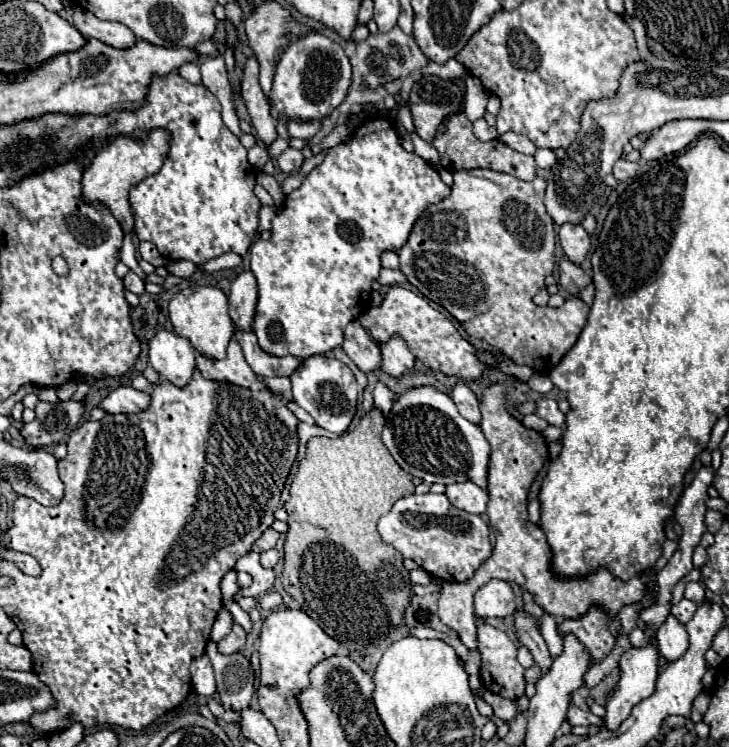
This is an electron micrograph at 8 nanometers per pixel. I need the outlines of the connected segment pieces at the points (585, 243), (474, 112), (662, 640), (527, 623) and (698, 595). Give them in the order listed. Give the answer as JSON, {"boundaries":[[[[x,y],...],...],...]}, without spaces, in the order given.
{"boundaries":[[[[564,223],[560,227],[560,233],[558,233],[558,239],[560,239],[560,245],[562,245],[562,251],[564,255],[574,263],[574,265],[580,265],[588,251],[590,251],[590,237],[588,233],[584,231],[582,225],[572,225],[572,223]]],[[[470,75],[466,79],[466,101],[464,101],[464,115],[474,123],[476,119],[480,119],[486,111],[486,103],[488,103],[488,91],[486,87],[480,83],[480,79],[476,79],[474,75]]],[[[672,613],[658,627],[656,639],[658,639],[658,645],[660,645],[660,653],[668,661],[680,659],[686,653],[686,649],[688,649],[688,633],[686,633],[684,625]]],[[[516,609],[514,611],[514,625],[516,625],[516,639],[518,639],[518,643],[524,645],[532,653],[532,659],[540,667],[542,675],[546,675],[550,671],[552,657],[550,657],[548,647],[546,647],[542,635],[538,631],[538,621],[528,611]]],[[[692,581],[692,583],[686,583],[686,599],[690,601],[696,601],[696,603],[702,603],[706,597],[704,597],[704,587],[698,583],[698,581]]]]}

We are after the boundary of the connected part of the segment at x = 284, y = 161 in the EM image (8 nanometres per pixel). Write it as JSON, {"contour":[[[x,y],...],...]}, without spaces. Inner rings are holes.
{"contour":[[[288,147],[288,149],[278,157],[278,165],[280,165],[280,169],[282,169],[284,173],[296,173],[296,171],[300,171],[302,163],[304,163],[302,151],[292,149],[292,147]]]}

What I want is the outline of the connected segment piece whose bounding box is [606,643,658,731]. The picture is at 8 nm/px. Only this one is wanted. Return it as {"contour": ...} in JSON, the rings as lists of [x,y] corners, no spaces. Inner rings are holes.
{"contour":[[[650,643],[650,647],[628,649],[626,653],[622,653],[620,679],[618,679],[614,693],[608,697],[608,703],[606,703],[606,729],[616,731],[628,719],[632,707],[654,693],[656,679],[658,679],[658,661],[656,661],[656,649],[652,647],[652,643]]]}

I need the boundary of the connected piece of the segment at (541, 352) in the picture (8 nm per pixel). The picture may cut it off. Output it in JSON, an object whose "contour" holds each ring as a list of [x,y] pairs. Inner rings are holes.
{"contour":[[[472,169],[472,171],[456,171],[454,173],[454,185],[452,185],[452,193],[440,201],[438,205],[430,205],[422,217],[416,221],[410,237],[408,237],[408,243],[398,251],[398,257],[400,257],[400,271],[406,273],[408,281],[420,289],[422,295],[426,295],[430,301],[442,305],[446,311],[450,311],[462,325],[464,329],[476,337],[476,339],[482,339],[486,341],[488,345],[492,345],[494,349],[506,353],[506,355],[514,355],[514,363],[520,363],[520,365],[532,365],[536,371],[552,371],[552,367],[556,363],[560,363],[560,359],[566,355],[566,351],[576,343],[580,331],[584,329],[586,325],[586,319],[588,319],[588,311],[590,307],[584,303],[584,301],[566,301],[564,307],[558,307],[558,309],[552,309],[552,307],[538,307],[532,303],[532,297],[544,287],[544,277],[546,273],[550,273],[554,269],[554,221],[550,221],[550,215],[546,213],[544,209],[544,189],[546,189],[546,181],[536,177],[532,183],[528,181],[522,181],[514,175],[508,175],[508,173],[498,173],[498,171],[492,171],[492,169]]]}

